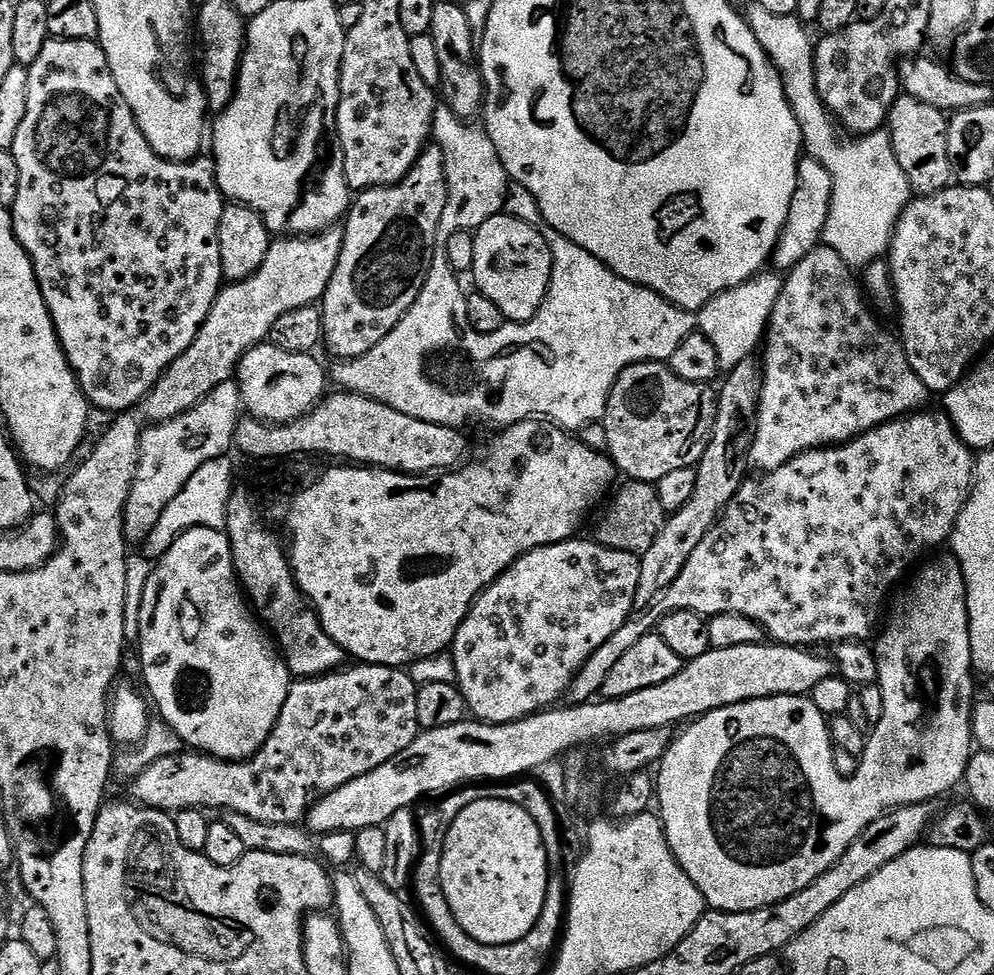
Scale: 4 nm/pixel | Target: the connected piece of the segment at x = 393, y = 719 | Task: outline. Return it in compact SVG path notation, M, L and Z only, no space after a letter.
M359 662L353 663L353 665L353 668L341 666L334 672L326 673L325 676L310 676L297 679L286 694L286 702L282 706L282 714L278 714L278 722L274 726L270 738L250 759L217 760L216 757L210 756L206 752L195 750L175 752L166 758L158 758L158 762L146 766L146 770L142 770L137 776L131 777L131 799L137 804L143 804L146 808L157 808L158 811L169 814L175 814L187 808L198 808L201 810L225 808L225 813L237 812L256 822L266 822L267 824L278 824L281 826L299 825L307 817L309 808L317 800L322 799L323 796L330 794L334 790L338 790L338 786L346 786L346 782L354 782L354 778L362 778L362 774L370 774L370 770L378 770L378 766L390 762L390 758L402 754L402 750L406 750L406 746L410 746L410 742L414 742L422 731L418 722L418 698L416 697L418 685L411 679L404 668L387 668L381 664L362 664Z

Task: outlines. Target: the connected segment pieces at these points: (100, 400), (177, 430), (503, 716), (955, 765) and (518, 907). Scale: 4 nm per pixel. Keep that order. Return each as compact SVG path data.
M49 38L46 46L42 46L42 54L38 54L38 62L34 62L28 68L26 118L22 118L22 126L18 129L18 138L14 138L14 146L11 150L14 154L14 159L18 161L19 175L18 198L10 210L12 214L12 229L16 231L18 242L24 247L26 254L30 258L30 262L34 266L34 274L38 278L38 286L42 290L42 298L50 310L50 318L56 327L56 333L60 339L62 350L66 354L70 366L76 371L76 377L80 383L81 390L84 391L84 397L87 398L89 405L91 405L93 409L101 408L104 412L112 412L111 414L127 412L135 408L136 405L147 396L149 390L156 384L157 378L165 372L173 361L177 360L178 357L188 349L190 342L194 342L198 330L206 322L206 318L210 314L210 310L216 301L216 296L220 293L220 289L225 283L224 275L222 274L222 250L218 250L218 226L222 222L222 210L224 209L226 198L220 193L220 187L218 186L216 161L204 154L197 156L195 160L167 160L158 154L154 154L150 142L146 142L146 138L142 134L142 130L130 110L126 98L122 98L122 90L118 90L118 82L114 82L114 74L106 62L106 54L101 50L99 43L94 40L58 40Z
M229 382L219 384L209 396L202 398L202 402L198 402L193 408L186 410L180 416L161 424L145 427L144 433L140 436L138 470L132 483L128 505L124 511L124 536L129 542L136 542L136 540L137 542L143 542L147 539L162 516L163 510L170 502L173 502L174 498L178 497L179 492L186 486L186 482L190 481L194 472L203 463L210 462L211 459L216 459L219 456L229 455L236 439L236 428L242 419L240 408L242 412L239 383Z
M573 538L564 541L562 544L551 544L530 550L522 558L515 560L500 577L495 580L489 588L485 588L476 600L470 606L462 626L458 626L458 634L454 638L450 653L454 662L456 671L456 681L460 692L464 695L464 701L468 704L468 712L471 713L477 721L485 724L509 724L515 720L524 720L528 716L534 716L537 712L543 712L555 705L556 700L567 693L568 687L572 685L572 680L582 670L584 660L618 630L628 617L634 612L634 594L638 594L638 570L640 569L639 555L623 552L622 550L610 549L591 540L580 540Z
M951 554L935 556L925 559L907 577L906 583L899 589L900 597L897 600L895 597L891 601L890 611L887 613L882 624L882 631L879 633L880 641L875 641L875 651L882 654L882 676L885 681L888 679L888 684L886 683L882 718L874 725L872 732L867 737L864 755L859 757L860 769L856 771L855 776L846 777L838 774L838 770L834 766L834 745L830 735L829 721L818 710L818 706L814 706L814 702L808 696L771 696L761 700L747 700L725 708L715 708L714 711L707 712L705 716L691 721L683 729L685 732L677 740L675 737L669 743L668 750L664 753L664 759L658 764L660 776L658 772L655 777L658 805L660 804L658 815L663 823L664 833L674 858L677 859L682 870L689 875L691 882L694 882L694 885L701 891L705 905L709 909L718 912L749 912L765 908L767 904L782 902L786 898L790 898L790 894L798 894L798 890L806 890L806 886L810 886L810 882L814 882L819 876L826 874L826 870L830 870L830 866L834 866L834 862L838 862L838 858L842 858L842 854L846 854L846 850L850 850L854 838L858 838L858 834L862 834L862 830L866 830L866 826L870 826L870 822L882 818L893 808L905 808L907 804L927 804L935 801L935 796L946 795L956 783L959 785L963 781L964 772L968 769L968 763L974 751L972 709L978 700L975 680L977 677L974 675L972 647L970 646L968 591L962 574L962 566L955 556Z
M493 798L466 806L466 810L454 818L446 834L440 877L446 902L450 902L450 910L454 910L458 926L462 926L470 938L494 946L526 938L542 914L548 885L548 855L534 818L530 818L530 814L526 814L526 810L522 810L522 806L518 806L515 800Z

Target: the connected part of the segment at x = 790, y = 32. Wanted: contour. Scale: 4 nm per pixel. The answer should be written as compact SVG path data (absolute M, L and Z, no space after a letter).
M752 2L746 11L748 24L754 30L754 38L758 38L758 46L766 50L766 54L772 59L772 65L778 70L778 74L784 83L784 93L794 110L794 118L798 118L800 133L804 139L803 151L813 156L826 170L830 170L830 178L834 178L834 194L830 202L830 218L826 218L826 230L824 231L823 247L834 250L842 262L846 262L853 270L863 270L873 261L881 259L887 253L892 244L892 235L896 229L898 218L903 214L908 201L913 199L912 187L908 185L906 174L902 174L902 166L898 166L898 158L894 158L894 146L890 142L887 131L865 132L862 136L843 140L841 129L834 119L824 100L816 90L816 75L814 74L814 36L807 32L805 21L799 16L783 16L766 10L758 2Z

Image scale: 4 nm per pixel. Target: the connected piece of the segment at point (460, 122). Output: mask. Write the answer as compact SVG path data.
M440 106L432 119L431 139L442 150L446 170L446 210L444 222L438 226L437 245L450 242L450 237L459 232L475 233L482 222L503 212L535 228L545 227L530 190L521 184L510 183L502 158L498 158L498 150L494 150L494 142L490 142L483 127L476 125L475 128L465 117L454 114L452 108Z

